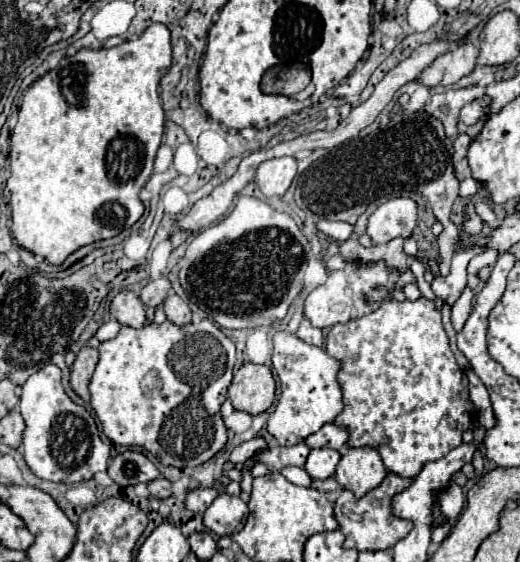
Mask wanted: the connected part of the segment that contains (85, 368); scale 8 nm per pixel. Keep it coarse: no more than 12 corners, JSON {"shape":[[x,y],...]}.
{"shape":[[84,346],[70,366],[70,386],[90,400],[88,384],[98,364],[98,350]]}

